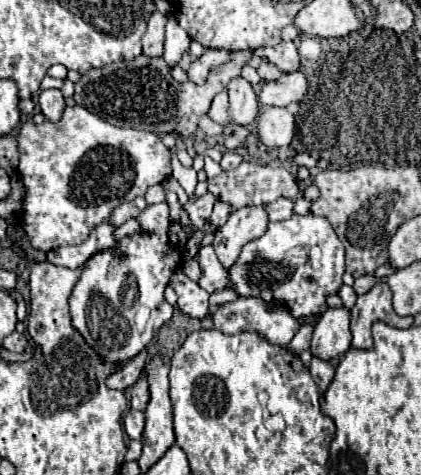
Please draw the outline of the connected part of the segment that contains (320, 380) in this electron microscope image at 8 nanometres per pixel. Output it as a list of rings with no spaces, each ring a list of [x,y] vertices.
[[[317,356],[311,358],[309,372],[311,372],[311,376],[313,376],[313,380],[317,382],[317,386],[319,386],[321,392],[325,392],[325,388],[331,384],[331,380],[333,380],[333,376],[335,376],[335,368],[333,368],[329,362],[325,362],[325,360],[317,358]]]

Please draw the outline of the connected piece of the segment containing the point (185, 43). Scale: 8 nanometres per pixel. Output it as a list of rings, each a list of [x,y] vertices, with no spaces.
[[[169,16],[167,30],[165,30],[163,60],[167,64],[179,64],[181,56],[189,50],[189,44],[191,44],[191,38],[187,36],[187,32],[177,24],[177,20],[173,16]]]

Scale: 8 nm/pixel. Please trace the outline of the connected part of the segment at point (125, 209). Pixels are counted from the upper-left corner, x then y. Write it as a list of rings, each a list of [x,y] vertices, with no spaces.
[[[137,196],[137,198],[131,200],[131,202],[123,202],[123,204],[119,204],[119,206],[111,212],[109,224],[111,224],[111,226],[121,226],[121,224],[127,222],[129,218],[135,218],[137,212],[141,212],[141,208],[145,208],[145,206],[147,206],[147,202],[145,202],[143,196]]]

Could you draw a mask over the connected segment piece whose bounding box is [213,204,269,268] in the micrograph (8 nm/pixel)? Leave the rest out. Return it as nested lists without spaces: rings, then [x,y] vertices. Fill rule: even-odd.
[[[263,204],[243,206],[235,210],[229,216],[227,224],[217,230],[215,240],[213,240],[213,248],[217,250],[219,262],[225,268],[231,268],[237,262],[241,248],[247,242],[263,236],[267,232],[267,226],[269,226],[269,216]]]

